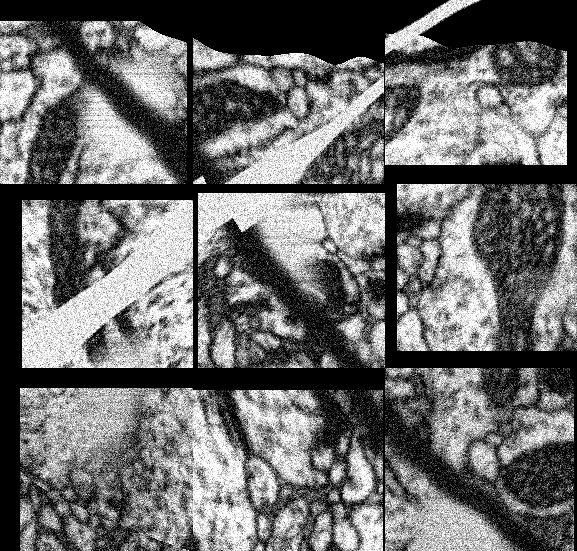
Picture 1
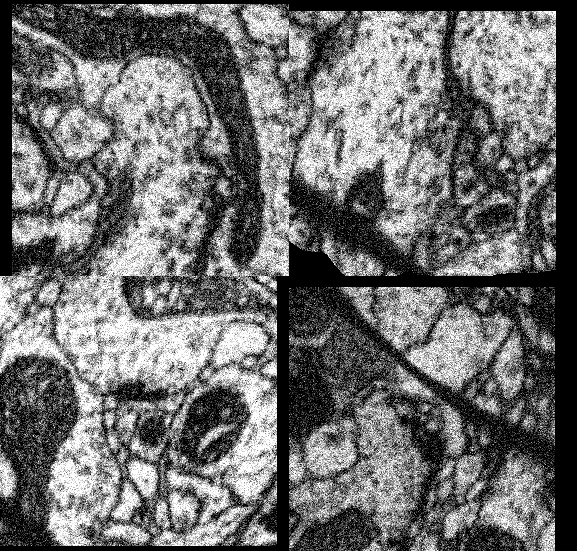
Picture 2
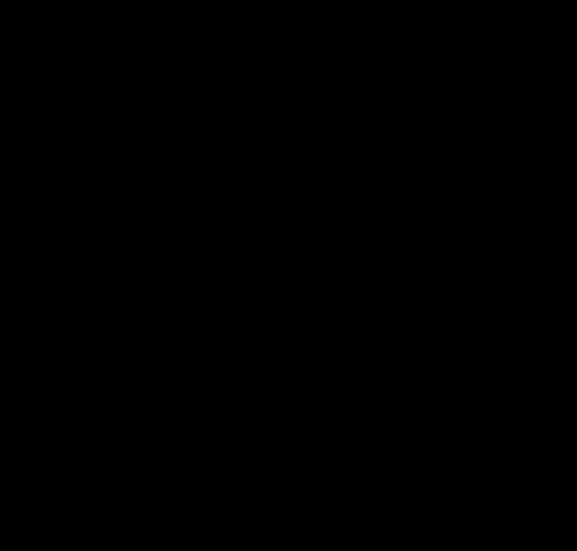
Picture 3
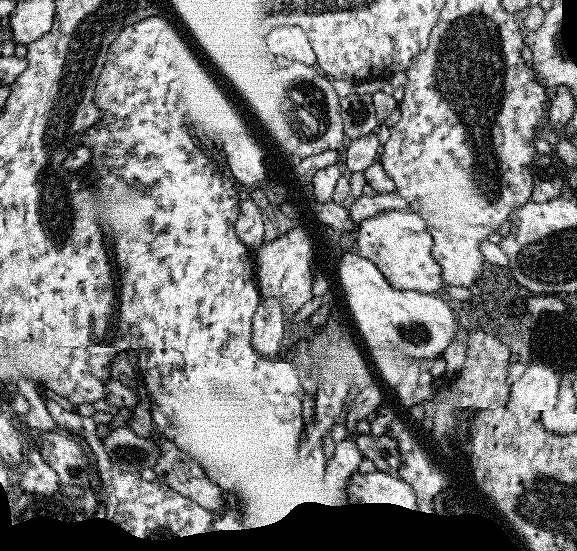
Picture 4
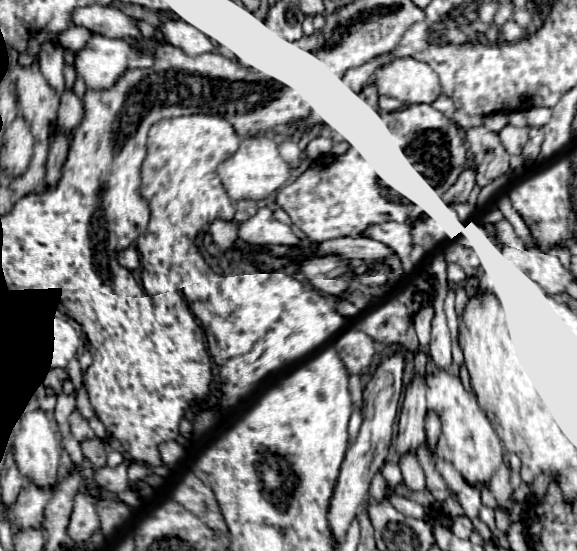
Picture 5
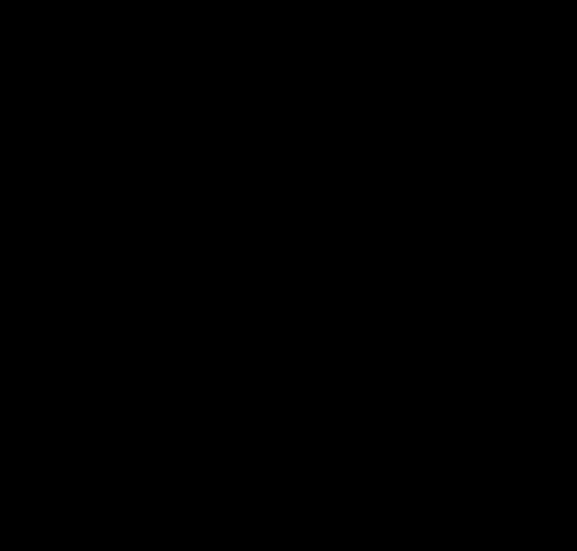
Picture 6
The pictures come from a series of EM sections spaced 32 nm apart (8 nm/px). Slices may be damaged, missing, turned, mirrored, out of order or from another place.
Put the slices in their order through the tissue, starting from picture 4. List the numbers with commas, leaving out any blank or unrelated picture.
4, 2, 1, 5

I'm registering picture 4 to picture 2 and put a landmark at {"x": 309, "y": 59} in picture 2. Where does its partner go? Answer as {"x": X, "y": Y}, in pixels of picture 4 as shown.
{"x": 261, "y": 275}

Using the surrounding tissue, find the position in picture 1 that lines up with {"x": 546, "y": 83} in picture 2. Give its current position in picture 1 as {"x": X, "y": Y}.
{"x": 40, "y": 434}

